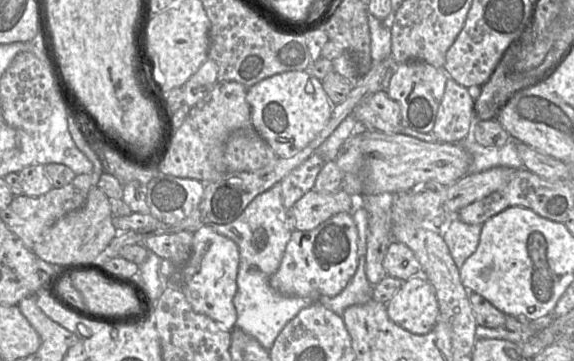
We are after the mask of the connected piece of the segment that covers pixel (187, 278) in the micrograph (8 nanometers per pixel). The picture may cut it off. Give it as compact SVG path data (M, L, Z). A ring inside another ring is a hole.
M205 225L193 233L192 253L187 263L178 268L162 259L159 274L166 280L176 279L192 309L214 320L222 329L236 327L237 312L233 298L237 292L237 274L240 264L238 245L228 237L218 234L211 225Z

